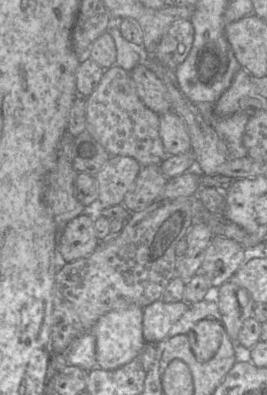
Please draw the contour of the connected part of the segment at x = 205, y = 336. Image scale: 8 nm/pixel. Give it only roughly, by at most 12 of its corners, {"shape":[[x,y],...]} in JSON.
{"shape":[[203,319],[188,332],[196,360],[219,350],[221,321]]}

